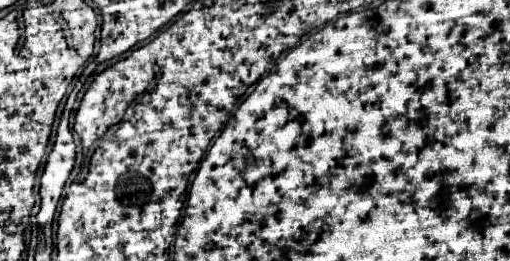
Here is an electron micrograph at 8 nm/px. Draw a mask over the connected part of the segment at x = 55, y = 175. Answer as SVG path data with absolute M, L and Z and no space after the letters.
M80 79L70 93L58 125L56 143L46 159L44 173L40 177L40 211L36 215L38 221L52 221L56 213L58 199L62 195L64 183L74 167L74 139L68 129L70 113L72 112L77 95L83 87Z

